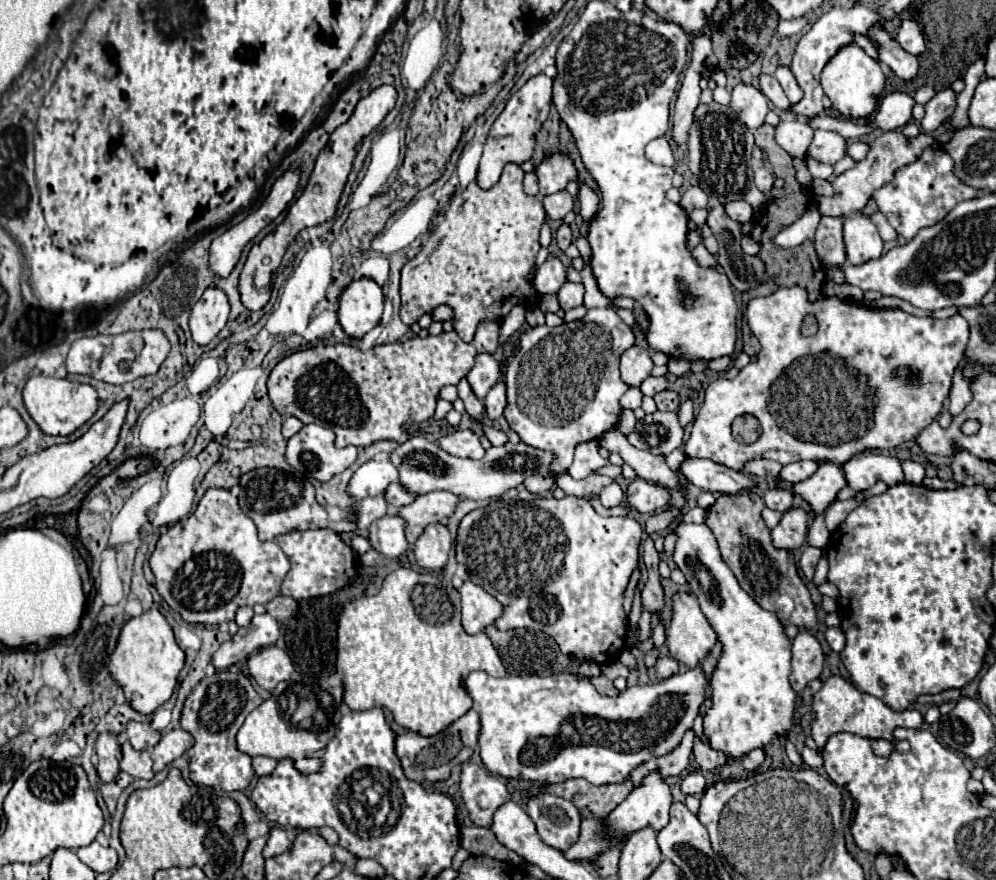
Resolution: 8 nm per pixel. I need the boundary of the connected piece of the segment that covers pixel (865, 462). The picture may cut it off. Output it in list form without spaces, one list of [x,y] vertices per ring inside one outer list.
[[[868,452],[862,456],[854,456],[846,464],[842,464],[842,472],[846,476],[848,486],[854,492],[866,490],[874,486],[878,480],[884,480],[888,486],[896,486],[904,482],[902,466],[898,458],[882,452]]]

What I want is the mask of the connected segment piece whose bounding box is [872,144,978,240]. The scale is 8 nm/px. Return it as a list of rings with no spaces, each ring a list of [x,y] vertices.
[[[938,144],[926,148],[914,164],[900,168],[900,172],[896,172],[892,182],[888,182],[886,186],[882,186],[872,194],[880,212],[906,240],[912,240],[924,226],[934,226],[936,222],[940,222],[958,202],[976,196],[978,196],[976,188],[968,188],[966,184],[960,184],[956,176],[952,176],[952,158]]]

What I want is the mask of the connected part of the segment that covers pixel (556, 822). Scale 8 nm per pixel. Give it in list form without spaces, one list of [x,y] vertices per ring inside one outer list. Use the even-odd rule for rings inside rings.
[[[552,794],[530,798],[526,812],[534,820],[540,838],[556,850],[568,850],[580,836],[582,814],[564,798]]]

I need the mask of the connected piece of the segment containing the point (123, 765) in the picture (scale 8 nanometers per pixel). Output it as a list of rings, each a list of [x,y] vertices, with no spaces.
[[[130,742],[122,744],[122,762],[120,762],[120,770],[134,776],[134,778],[146,778],[150,780],[154,776],[152,772],[152,758],[150,752],[138,752],[130,746]]]

